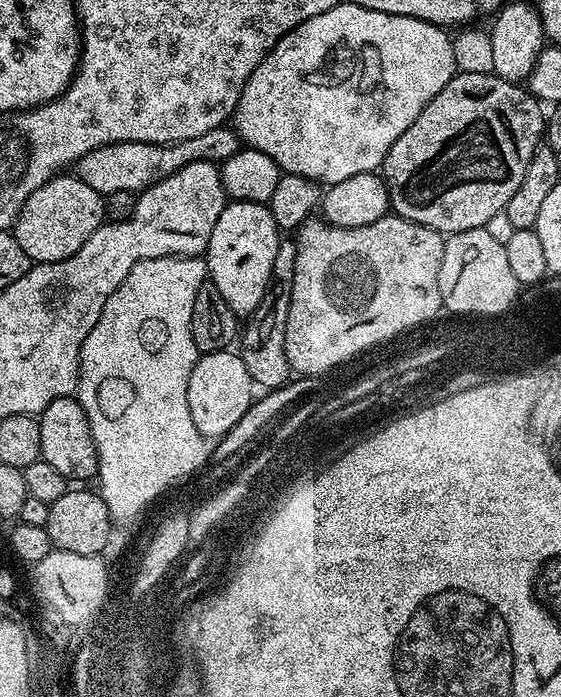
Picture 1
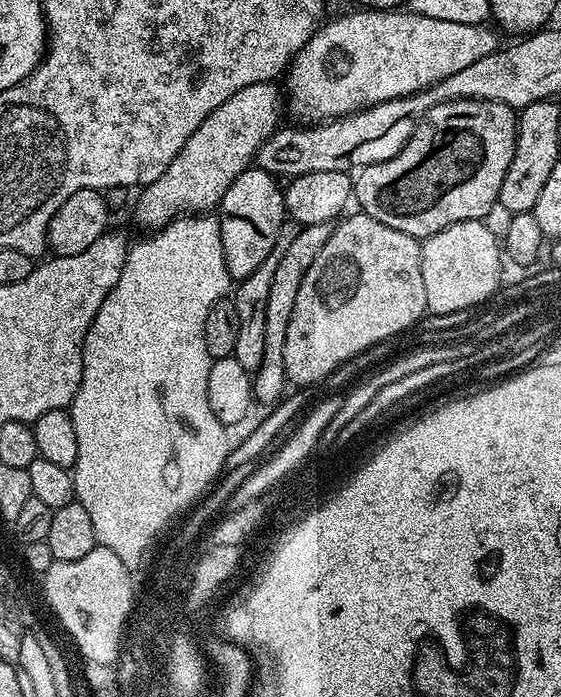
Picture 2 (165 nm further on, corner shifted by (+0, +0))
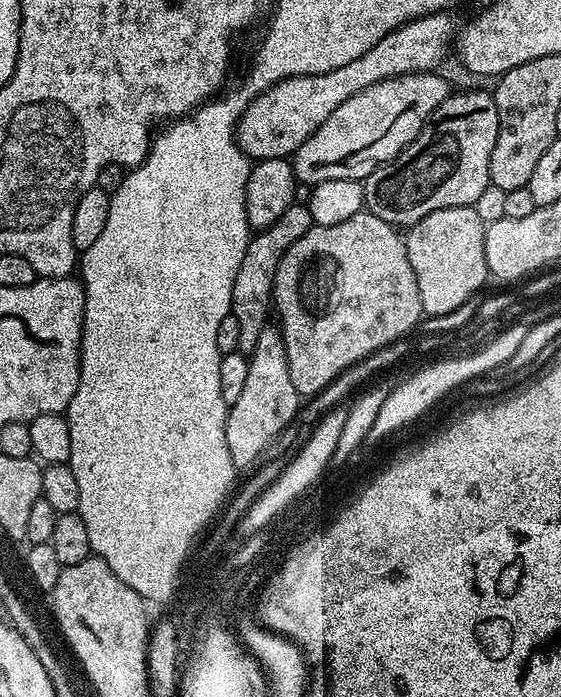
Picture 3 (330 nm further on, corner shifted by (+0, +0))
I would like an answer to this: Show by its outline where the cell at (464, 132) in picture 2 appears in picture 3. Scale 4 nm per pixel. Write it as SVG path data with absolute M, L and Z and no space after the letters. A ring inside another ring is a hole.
M491 91L488 92L460 92L450 94L446 98L446 102L442 102L438 106L438 110L434 110L434 114L424 123L424 129L418 134L418 138L414 138L414 142L406 145L401 152L388 161L381 164L365 176L362 183L364 185L364 207L367 211L372 212L378 218L382 218L382 222L393 226L411 226L416 224L422 218L426 218L426 214L434 214L434 210L446 210L454 206L472 206L476 200L481 197L482 192L488 187L488 179L490 178L490 154L494 154L494 142L498 142L498 106L496 105L495 95Z

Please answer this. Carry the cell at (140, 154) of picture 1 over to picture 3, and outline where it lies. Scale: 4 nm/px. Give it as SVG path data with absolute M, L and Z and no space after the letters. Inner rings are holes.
M439 71L411 72L358 90L354 98L346 98L290 158L297 181L301 185L321 184L334 178L363 181L365 176L394 159L424 129L424 123L450 95L448 80Z

